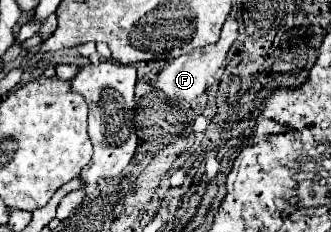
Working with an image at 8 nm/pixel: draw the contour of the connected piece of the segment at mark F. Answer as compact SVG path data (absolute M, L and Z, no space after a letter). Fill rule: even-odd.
M227 18L217 44L195 48L189 54L183 54L183 56L167 62L167 66L157 74L157 82L155 82L159 94L163 94L163 98L169 98L169 102L173 102L173 106L191 106L197 98L205 98L209 76L215 76L215 70L219 70L225 64L227 52L229 52L231 44L235 42L235 38L237 38L237 20Z

